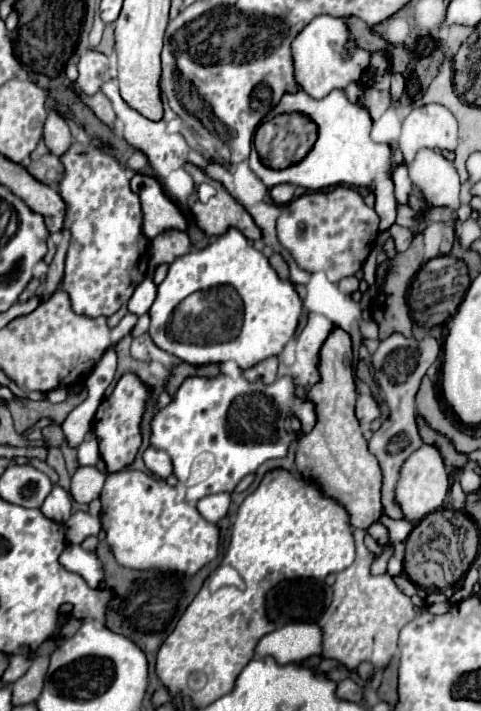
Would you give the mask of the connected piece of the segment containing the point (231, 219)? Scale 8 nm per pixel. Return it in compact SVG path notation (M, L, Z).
M186 163L184 169L192 175L194 183L210 183L216 187L216 195L208 201L208 203L194 203L190 207L196 225L206 233L206 235L216 235L218 233L226 233L230 227L236 227L244 233L246 239L250 241L258 241L262 237L260 229L256 227L256 223L252 221L252 217L248 215L248 211L214 179L210 179L200 167Z

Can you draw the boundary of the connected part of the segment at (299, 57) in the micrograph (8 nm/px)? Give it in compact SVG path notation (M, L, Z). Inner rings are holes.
M320 15L314 17L298 35L296 41L292 41L292 61L294 61L294 77L296 83L314 99L326 97L332 89L346 89L350 81L358 81L368 85L368 67L370 67L370 53L364 49L356 49L348 61L348 75L340 73L342 67L342 51L348 41L348 27L344 19Z

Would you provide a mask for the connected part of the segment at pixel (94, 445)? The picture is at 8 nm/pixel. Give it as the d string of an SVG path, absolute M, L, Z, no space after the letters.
M88 431L84 441L78 445L78 463L96 465L98 459L100 459L100 449L98 449L98 441L96 441L96 433Z

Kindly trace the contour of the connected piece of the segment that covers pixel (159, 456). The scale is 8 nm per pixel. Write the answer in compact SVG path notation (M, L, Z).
M148 447L142 453L142 459L144 459L144 465L160 479L166 479L172 475L172 461L164 451L156 451L154 447Z

